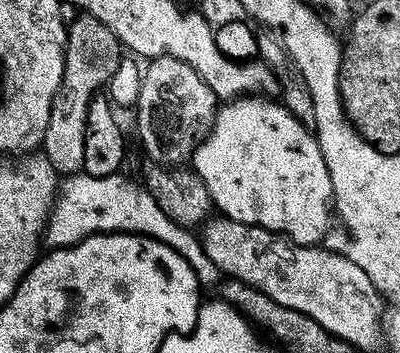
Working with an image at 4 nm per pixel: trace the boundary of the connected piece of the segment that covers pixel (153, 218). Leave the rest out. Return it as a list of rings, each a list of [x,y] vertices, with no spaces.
[[[83,171],[67,176],[59,186],[57,200],[45,226],[44,241],[51,248],[71,247],[94,234],[141,234],[170,245],[194,269],[201,286],[217,286],[221,271],[208,259],[201,240],[189,229],[170,221],[147,188],[126,179],[122,173],[90,177]]]

